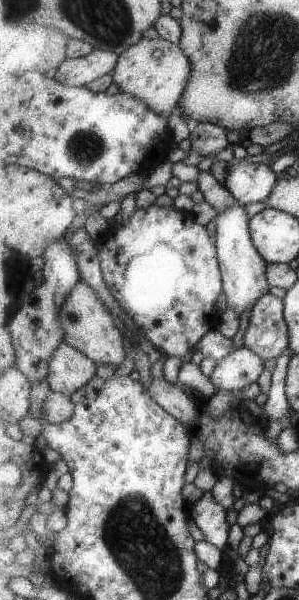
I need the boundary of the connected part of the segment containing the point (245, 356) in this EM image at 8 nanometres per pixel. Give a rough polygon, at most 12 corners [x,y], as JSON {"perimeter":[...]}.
{"perimeter":[[242,346],[222,358],[209,378],[215,390],[256,382],[265,359]]}

